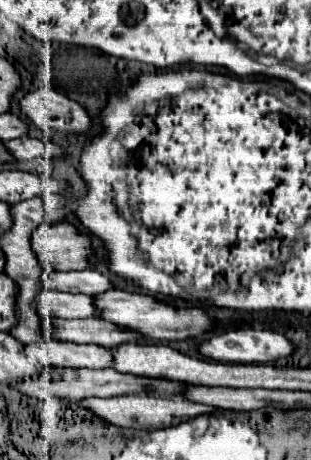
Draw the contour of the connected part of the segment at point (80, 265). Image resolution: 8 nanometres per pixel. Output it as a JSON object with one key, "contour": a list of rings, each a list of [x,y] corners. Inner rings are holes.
{"contour":[[[41,224],[33,234],[33,250],[45,266],[55,270],[83,270],[93,268],[91,236],[79,232],[73,224]]]}

